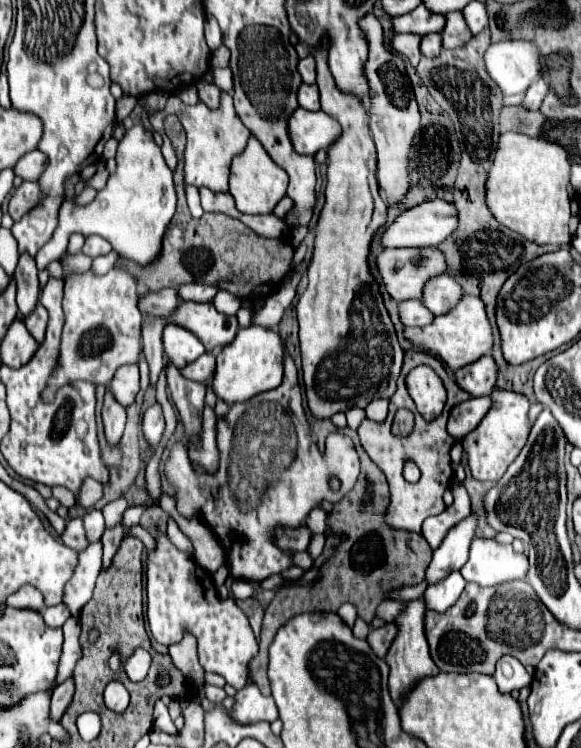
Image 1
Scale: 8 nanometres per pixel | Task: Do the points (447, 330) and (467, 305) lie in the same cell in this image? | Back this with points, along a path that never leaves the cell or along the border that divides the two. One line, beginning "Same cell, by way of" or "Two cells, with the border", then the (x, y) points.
Same cell, by way of (462, 320)

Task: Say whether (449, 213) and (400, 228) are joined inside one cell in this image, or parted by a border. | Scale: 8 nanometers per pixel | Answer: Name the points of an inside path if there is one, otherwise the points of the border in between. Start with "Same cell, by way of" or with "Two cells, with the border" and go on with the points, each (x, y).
Same cell, by way of (415, 214)

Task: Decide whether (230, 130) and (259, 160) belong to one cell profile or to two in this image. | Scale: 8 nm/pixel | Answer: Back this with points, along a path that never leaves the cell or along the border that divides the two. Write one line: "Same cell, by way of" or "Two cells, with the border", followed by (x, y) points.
Two cells, with the border (229, 193), (232, 160), (234, 156), (237, 156), (242, 150), (246, 149), (251, 135)

